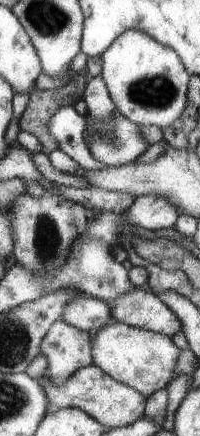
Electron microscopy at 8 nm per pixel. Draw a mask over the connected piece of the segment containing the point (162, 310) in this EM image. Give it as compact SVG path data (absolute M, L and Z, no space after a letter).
M141 287L112 301L111 317L116 322L174 337L183 331L180 318L158 295Z

